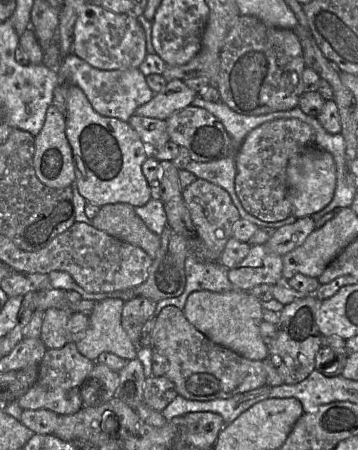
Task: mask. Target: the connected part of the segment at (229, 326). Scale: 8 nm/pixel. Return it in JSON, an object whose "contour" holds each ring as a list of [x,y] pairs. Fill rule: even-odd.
{"contour":[[[195,291],[188,296],[183,312],[189,322],[211,341],[249,360],[263,361],[268,356],[269,348],[260,333],[260,324],[263,320],[262,302],[247,291]]]}

